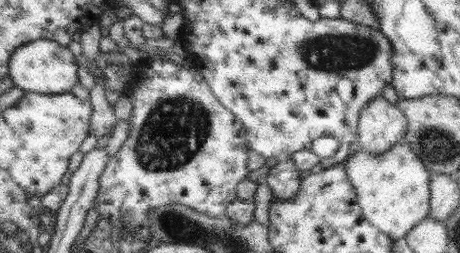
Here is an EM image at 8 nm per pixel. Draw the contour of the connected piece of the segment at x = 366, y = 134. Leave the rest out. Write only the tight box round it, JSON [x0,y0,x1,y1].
[359,96,408,154]

